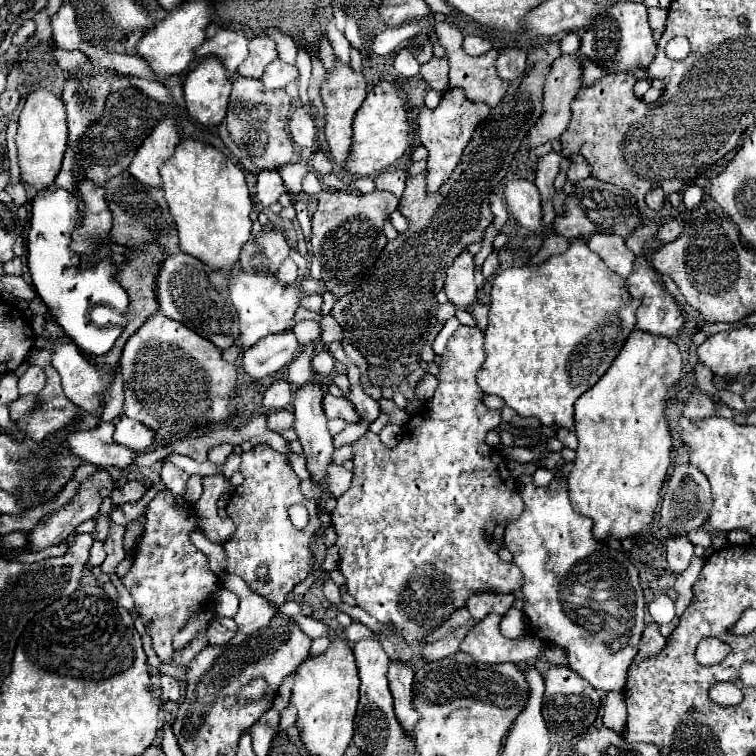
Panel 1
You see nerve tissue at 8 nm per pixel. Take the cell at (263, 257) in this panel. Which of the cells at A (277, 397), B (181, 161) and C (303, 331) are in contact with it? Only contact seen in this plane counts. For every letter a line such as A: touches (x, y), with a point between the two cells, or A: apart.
A: apart
B: touches (242, 247)
C: apart

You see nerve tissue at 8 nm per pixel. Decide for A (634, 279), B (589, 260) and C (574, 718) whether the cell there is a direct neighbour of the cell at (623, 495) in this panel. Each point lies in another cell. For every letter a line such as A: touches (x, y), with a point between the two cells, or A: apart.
A: touches (654, 334)
B: touches (600, 377)
C: apart

